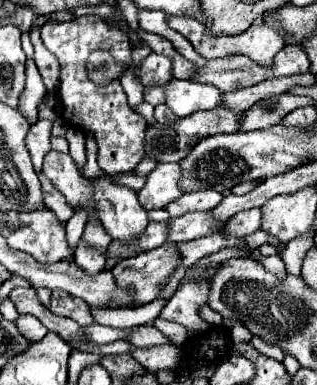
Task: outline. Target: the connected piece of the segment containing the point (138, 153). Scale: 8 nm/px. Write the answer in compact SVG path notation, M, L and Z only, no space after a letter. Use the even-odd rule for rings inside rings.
M81 16L73 22L47 22L41 28L41 38L49 52L53 52L61 62L61 78L59 78L59 98L61 98L61 116L69 120L73 126L81 128L95 136L99 146L99 167L109 176L133 171L137 162L145 158L143 140L147 122L127 104L127 96L119 84L119 80L99 86L93 84L85 70L85 60L93 50L109 50L121 52L113 42L129 42L129 36L121 30L105 24L99 16Z

